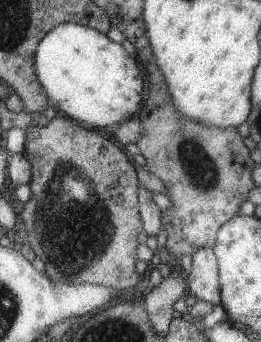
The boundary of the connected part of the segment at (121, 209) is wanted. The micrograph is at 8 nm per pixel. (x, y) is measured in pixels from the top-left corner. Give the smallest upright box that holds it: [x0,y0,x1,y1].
[17,115,143,290]

